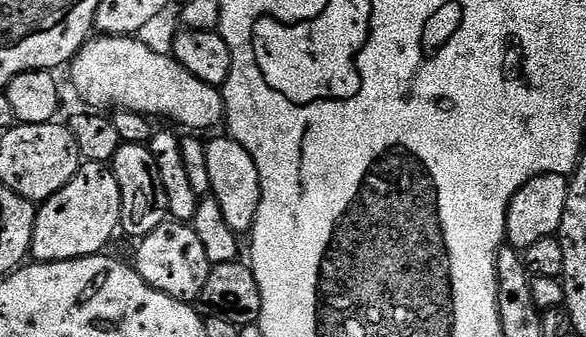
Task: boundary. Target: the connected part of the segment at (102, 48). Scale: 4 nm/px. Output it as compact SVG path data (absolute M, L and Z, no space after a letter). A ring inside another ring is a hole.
M96 36L85 42L75 58L70 63L72 69L71 89L81 99L89 102L89 107L104 108L100 106L116 106L117 111L129 110L135 114L153 116L161 114L180 126L185 126L188 132L200 132L196 130L212 130L226 118L223 93L217 87L198 80L175 58L166 55L158 55L140 42L136 36Z

